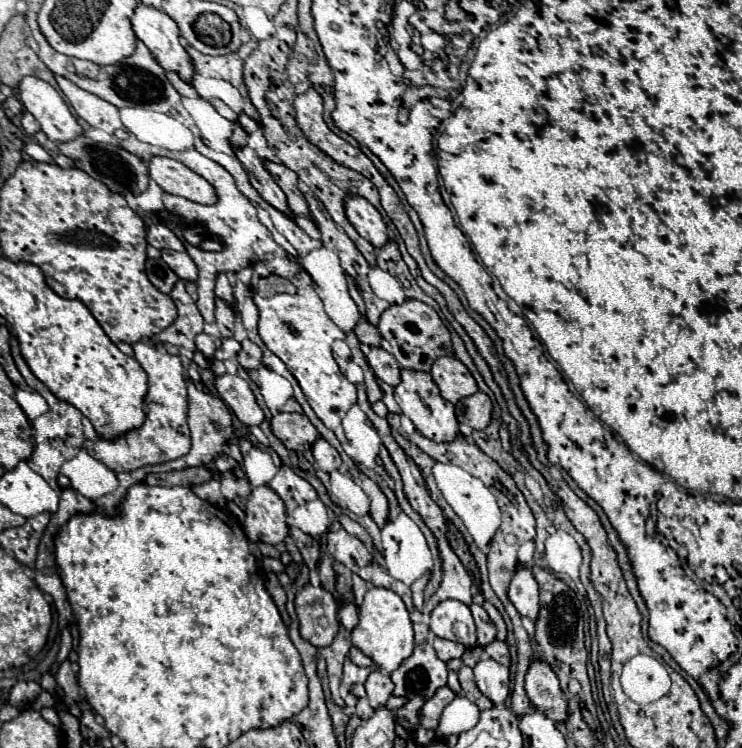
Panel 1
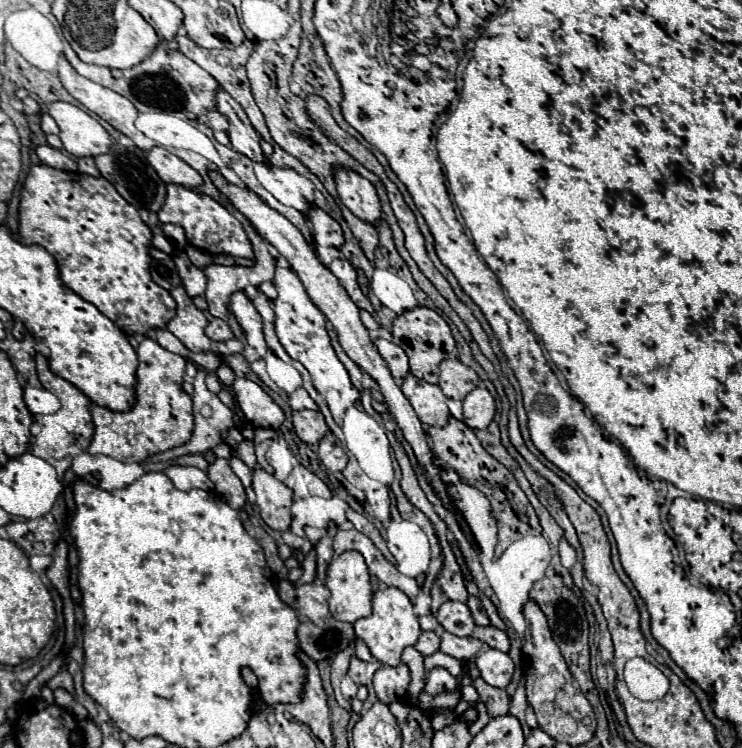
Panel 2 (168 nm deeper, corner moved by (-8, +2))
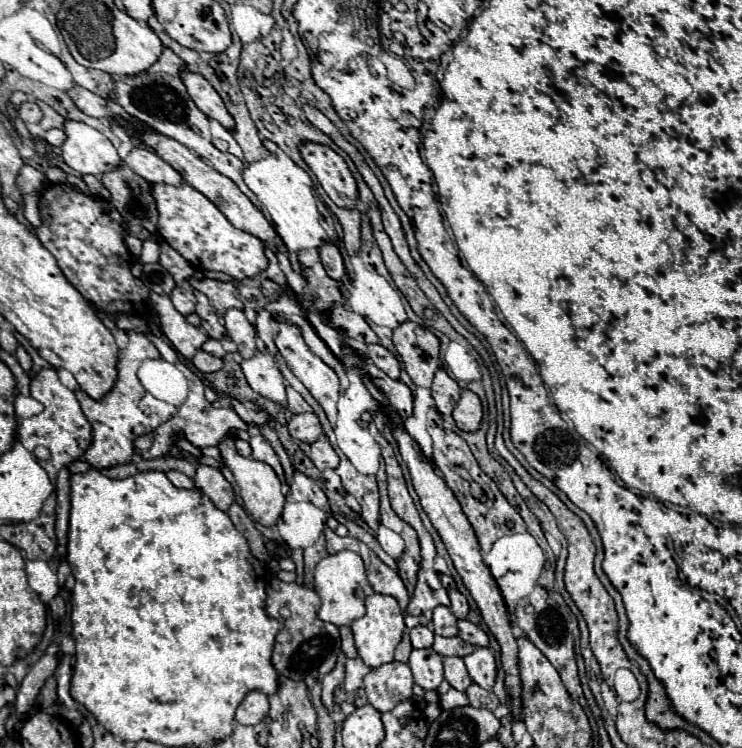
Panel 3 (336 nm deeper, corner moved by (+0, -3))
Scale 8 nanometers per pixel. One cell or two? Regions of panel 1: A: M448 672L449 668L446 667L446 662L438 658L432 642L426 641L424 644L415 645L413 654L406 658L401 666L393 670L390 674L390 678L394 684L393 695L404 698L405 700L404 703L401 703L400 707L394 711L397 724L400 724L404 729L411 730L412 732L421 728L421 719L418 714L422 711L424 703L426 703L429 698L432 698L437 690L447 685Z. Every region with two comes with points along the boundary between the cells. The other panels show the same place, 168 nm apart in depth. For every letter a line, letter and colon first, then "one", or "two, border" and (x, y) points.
A: one

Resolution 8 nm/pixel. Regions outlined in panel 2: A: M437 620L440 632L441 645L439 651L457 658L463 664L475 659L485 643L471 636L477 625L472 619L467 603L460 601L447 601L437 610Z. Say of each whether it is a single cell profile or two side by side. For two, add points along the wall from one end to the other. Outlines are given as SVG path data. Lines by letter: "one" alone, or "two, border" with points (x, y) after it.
A: two, border (442, 631), (447, 630), (455, 635), (470, 636)

